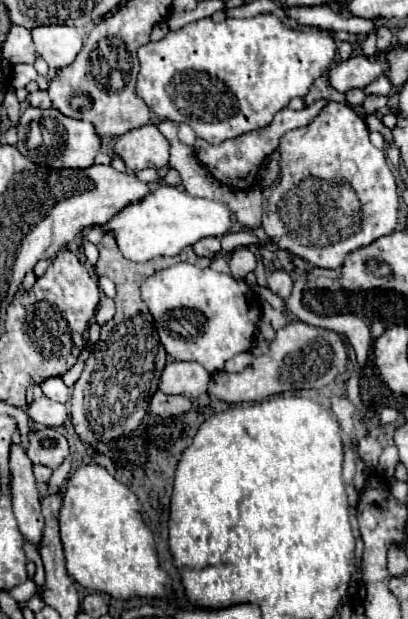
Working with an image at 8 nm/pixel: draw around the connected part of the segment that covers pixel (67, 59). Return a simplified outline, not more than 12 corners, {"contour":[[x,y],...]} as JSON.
{"contour":[[76,27],[32,29],[38,55],[50,69],[74,63],[82,49]]}

